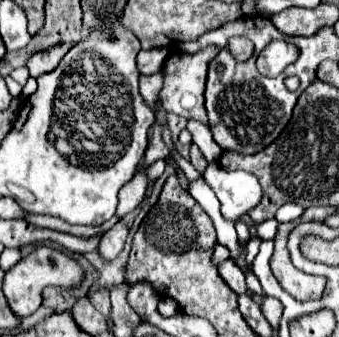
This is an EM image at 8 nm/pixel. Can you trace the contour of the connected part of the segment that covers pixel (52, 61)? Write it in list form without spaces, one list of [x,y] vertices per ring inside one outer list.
[[[58,43],[46,51],[34,53],[28,61],[28,69],[32,77],[38,77],[40,73],[50,73],[58,67],[58,61],[68,53],[68,49],[72,47],[72,43]]]

